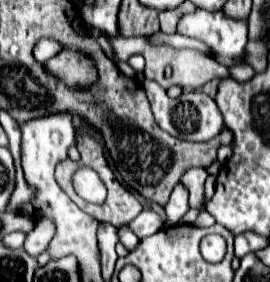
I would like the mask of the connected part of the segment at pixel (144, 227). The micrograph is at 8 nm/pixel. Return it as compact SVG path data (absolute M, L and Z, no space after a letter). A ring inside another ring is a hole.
M143 209L131 223L129 227L133 229L133 233L143 239L143 237L149 237L153 233L157 233L161 227L163 227L163 221L159 219L159 215L153 211L153 209Z

